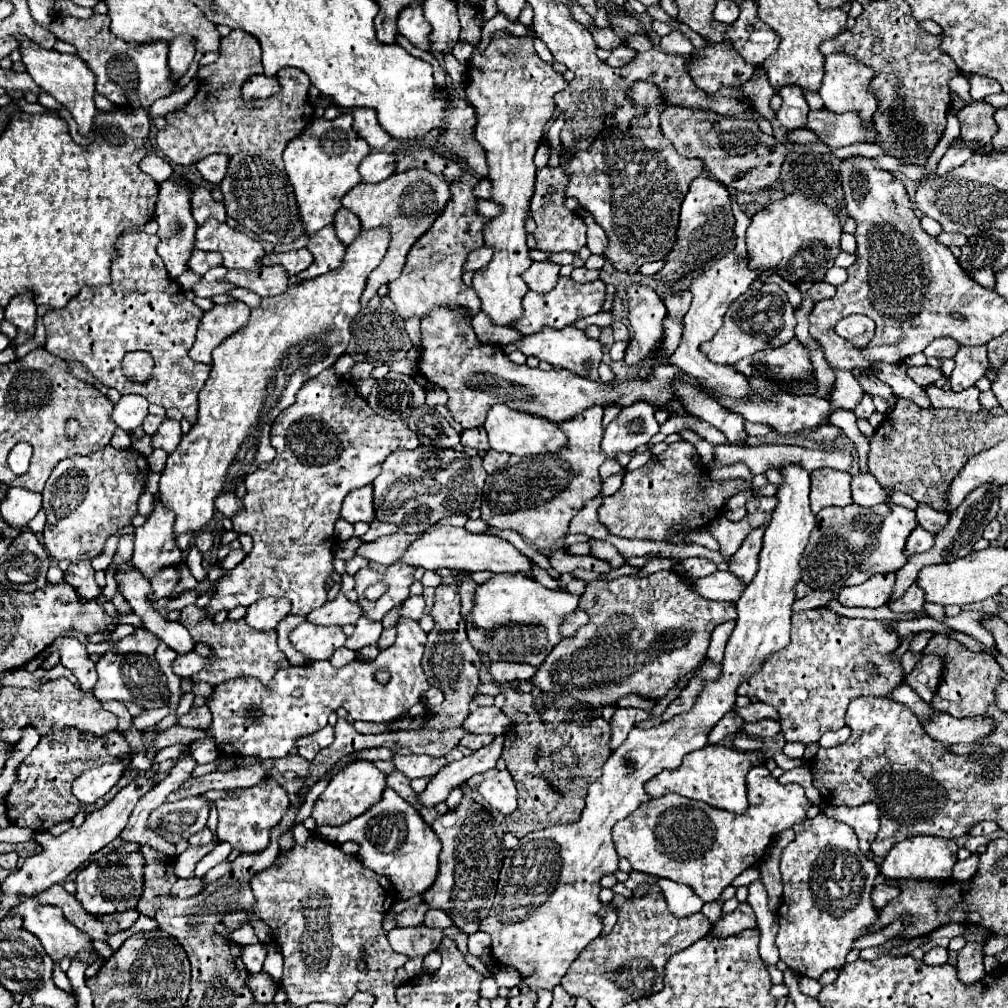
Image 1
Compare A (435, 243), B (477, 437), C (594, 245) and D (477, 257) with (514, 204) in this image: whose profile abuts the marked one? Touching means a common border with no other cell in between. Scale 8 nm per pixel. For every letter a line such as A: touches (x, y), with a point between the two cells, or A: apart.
A: touches (478, 296)
B: apart
C: apart
D: touches (490, 258)

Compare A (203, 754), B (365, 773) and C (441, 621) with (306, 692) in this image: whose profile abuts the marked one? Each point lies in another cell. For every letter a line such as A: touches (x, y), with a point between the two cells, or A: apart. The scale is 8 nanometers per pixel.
A: touches (212, 739)
B: apart
C: touches (421, 662)

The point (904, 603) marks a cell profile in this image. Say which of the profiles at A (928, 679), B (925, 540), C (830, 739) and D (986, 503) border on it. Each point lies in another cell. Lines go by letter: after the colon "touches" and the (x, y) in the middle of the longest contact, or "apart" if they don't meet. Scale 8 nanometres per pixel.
A: apart
B: apart
C: apart
D: touches (904, 593)

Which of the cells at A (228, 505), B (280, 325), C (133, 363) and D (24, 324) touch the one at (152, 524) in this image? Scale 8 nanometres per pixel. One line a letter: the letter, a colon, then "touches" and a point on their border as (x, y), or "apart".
A: apart
B: touches (173, 514)
C: apart
D: apart

